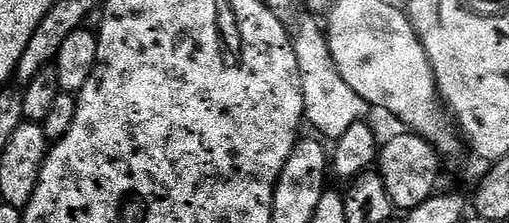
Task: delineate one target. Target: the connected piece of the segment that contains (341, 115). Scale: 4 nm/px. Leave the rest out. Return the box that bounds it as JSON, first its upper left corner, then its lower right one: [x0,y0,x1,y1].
[293,17,361,140]

